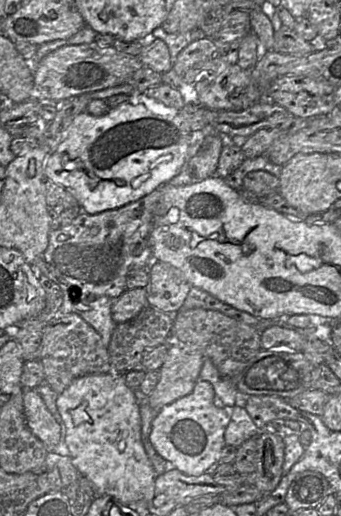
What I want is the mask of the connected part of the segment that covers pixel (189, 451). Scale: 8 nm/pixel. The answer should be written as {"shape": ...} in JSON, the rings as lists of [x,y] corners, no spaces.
{"shape":[[[198,379],[190,394],[157,411],[151,425],[150,443],[160,457],[182,473],[200,475],[212,471],[225,447],[224,433],[230,422],[230,409],[232,407],[225,407],[217,400],[214,388],[209,382]]]}

